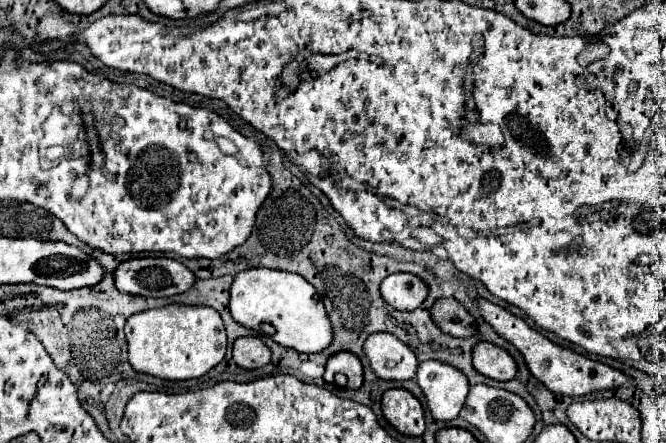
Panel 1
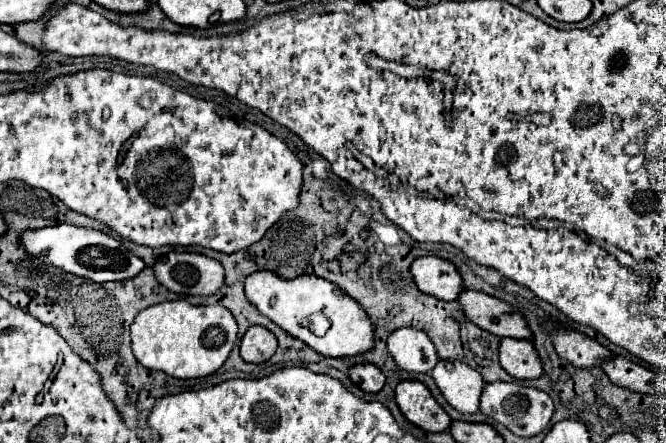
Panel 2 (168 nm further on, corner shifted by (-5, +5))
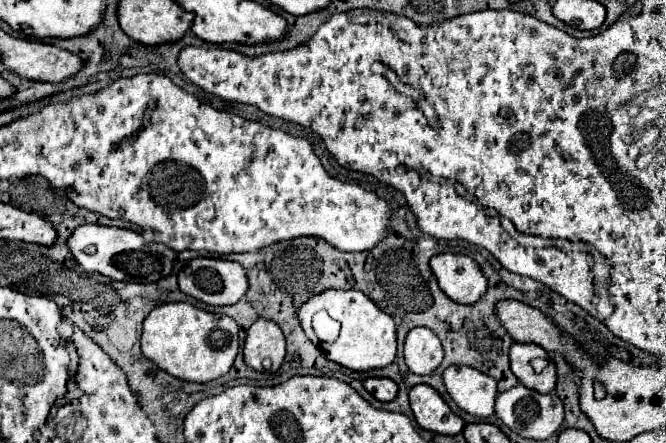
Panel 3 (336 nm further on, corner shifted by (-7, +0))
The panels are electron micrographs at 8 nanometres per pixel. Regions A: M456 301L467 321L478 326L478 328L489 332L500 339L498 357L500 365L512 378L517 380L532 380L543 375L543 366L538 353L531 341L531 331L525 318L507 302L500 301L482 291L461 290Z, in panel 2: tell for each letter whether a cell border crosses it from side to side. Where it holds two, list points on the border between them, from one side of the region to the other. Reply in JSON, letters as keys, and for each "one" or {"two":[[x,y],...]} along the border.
{"A":{"two":[[500,339],[505,336],[530,339]]}}

